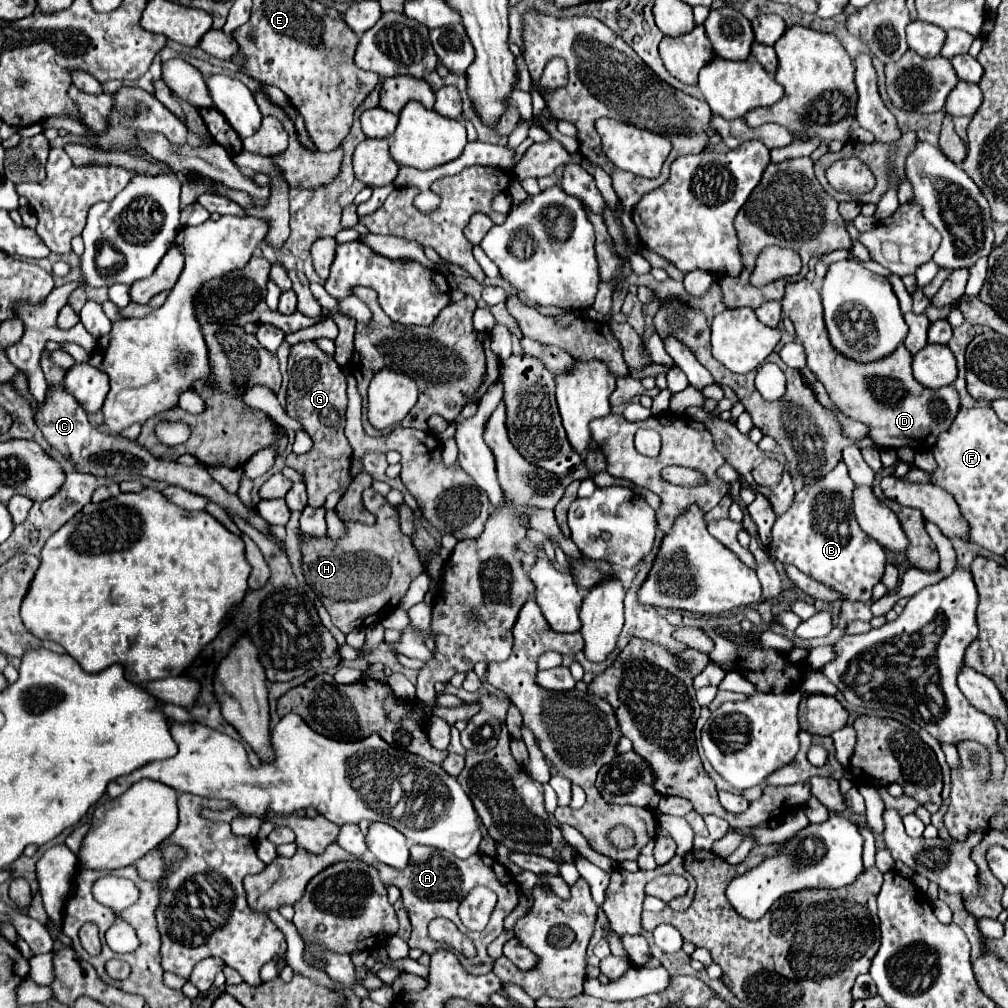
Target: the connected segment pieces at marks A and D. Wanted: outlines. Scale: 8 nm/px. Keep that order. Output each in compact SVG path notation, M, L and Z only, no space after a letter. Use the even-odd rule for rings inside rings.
M411 845L409 849L409 863L405 869L393 869L393 867L385 867L383 863L379 861L373 861L373 857L369 853L357 857L357 861L365 861L369 865L373 865L377 871L379 871L379 877L383 881L383 885L395 885L399 891L401 891L401 899L403 899L403 905L409 913L409 919L411 919L411 937L409 937L409 947L419 947L421 951L428 954L433 954L439 948L438 944L431 940L429 933L427 933L427 925L433 917L447 917L451 919L461 933L465 933L477 947L477 957L475 959L469 959L469 961L461 961L461 965L471 973L471 975L483 975L487 971L493 969L493 959L487 955L487 945L503 931L503 919L513 911L513 907L517 905L517 895L519 895L519 889L517 889L517 881L511 873L507 873L507 869L493 857L489 855L473 855L469 859L459 859L447 851L437 851L435 847L423 847L423 845ZM477 885L485 885L489 889L495 891L497 895L497 907L485 927L485 931L477 933L477 931L467 931L463 927L463 923L459 921L457 917L457 907L459 907L459 901L457 899L439 899L443 895L467 895L473 887Z
M807 279L789 283L785 299L781 303L783 313L795 325L797 339L805 347L807 367L815 373L815 377L827 389L829 397L847 417L867 423L871 427L869 437L877 445L889 449L899 449L907 445L915 451L923 451L931 449L931 445L935 445L937 441L937 435L951 427L959 411L959 395L951 385L947 389L933 391L917 383L911 373L913 355L907 353L903 345L899 345L891 355L877 361L859 363L855 359L847 359L829 341L823 321L821 295L813 287L813 283L809 283Z

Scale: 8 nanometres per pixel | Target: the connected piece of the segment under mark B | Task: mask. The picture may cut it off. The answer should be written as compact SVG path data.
M839 463L823 479L803 485L787 513L777 517L769 551L781 563L795 565L799 571L843 593L849 601L869 601L871 589L881 581L887 559L883 547L855 519L853 489L855 483L845 463Z

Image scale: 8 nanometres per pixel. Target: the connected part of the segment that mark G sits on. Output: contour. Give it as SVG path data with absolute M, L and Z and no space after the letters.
M303 341L291 347L289 353L289 389L287 415L303 423L313 439L313 449L305 455L287 455L287 465L305 477L309 505L325 505L325 497L337 489L349 487L351 475L351 447L343 435L343 413L347 407L347 379L337 361L325 355L313 341Z

